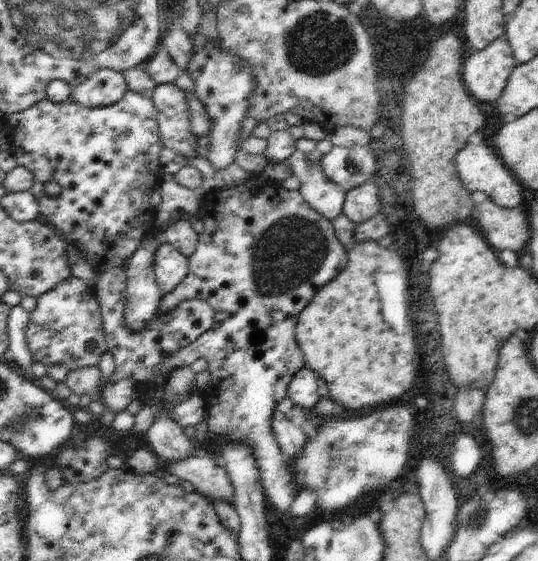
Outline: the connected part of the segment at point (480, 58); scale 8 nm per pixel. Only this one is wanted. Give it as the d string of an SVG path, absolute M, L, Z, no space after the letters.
M501 34L489 46L463 64L463 82L467 90L479 100L493 104L503 92L509 74L517 68L507 36Z

